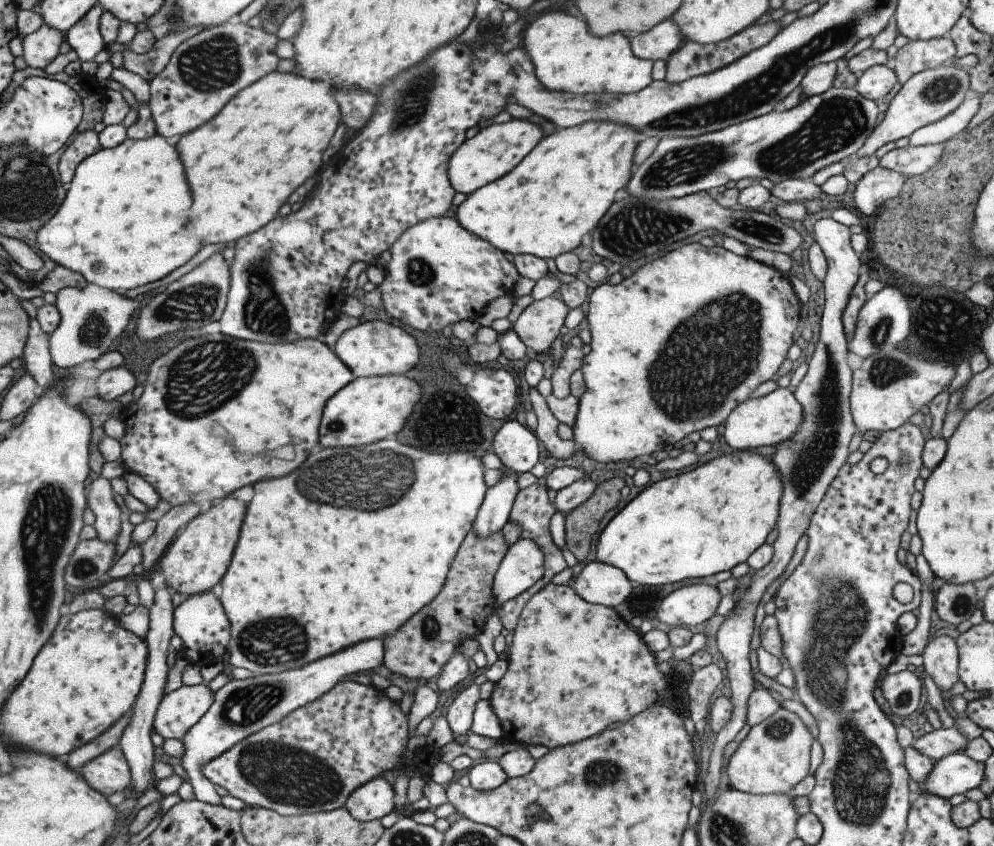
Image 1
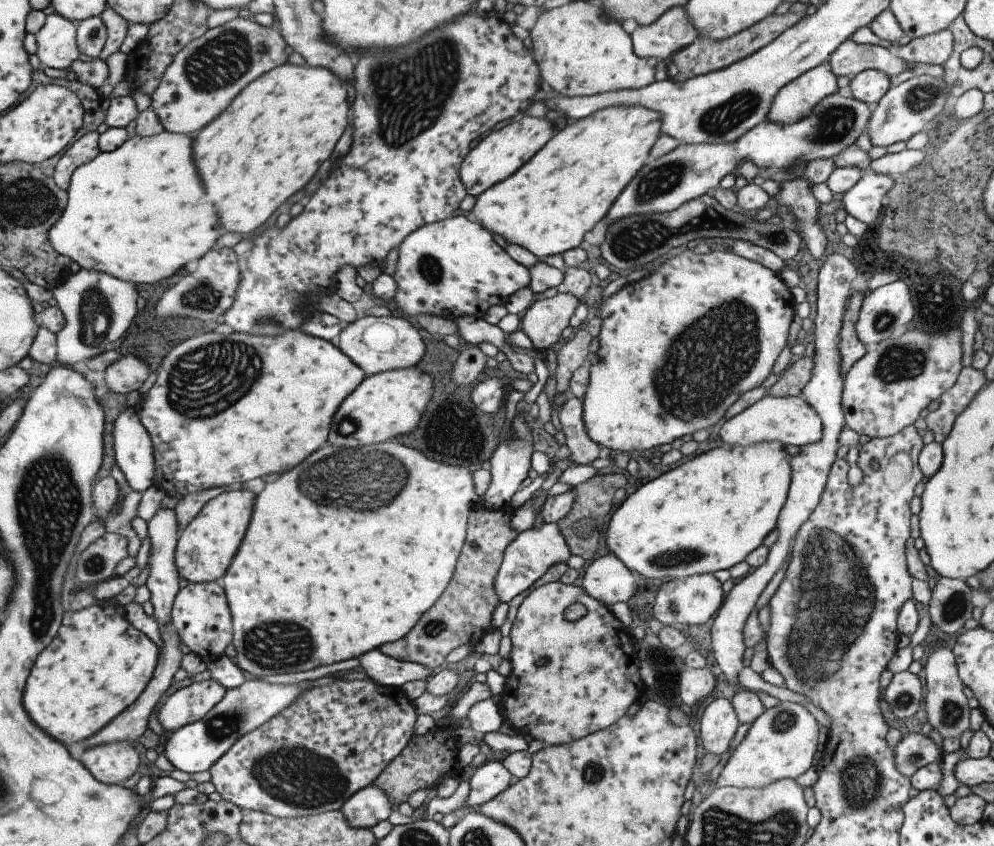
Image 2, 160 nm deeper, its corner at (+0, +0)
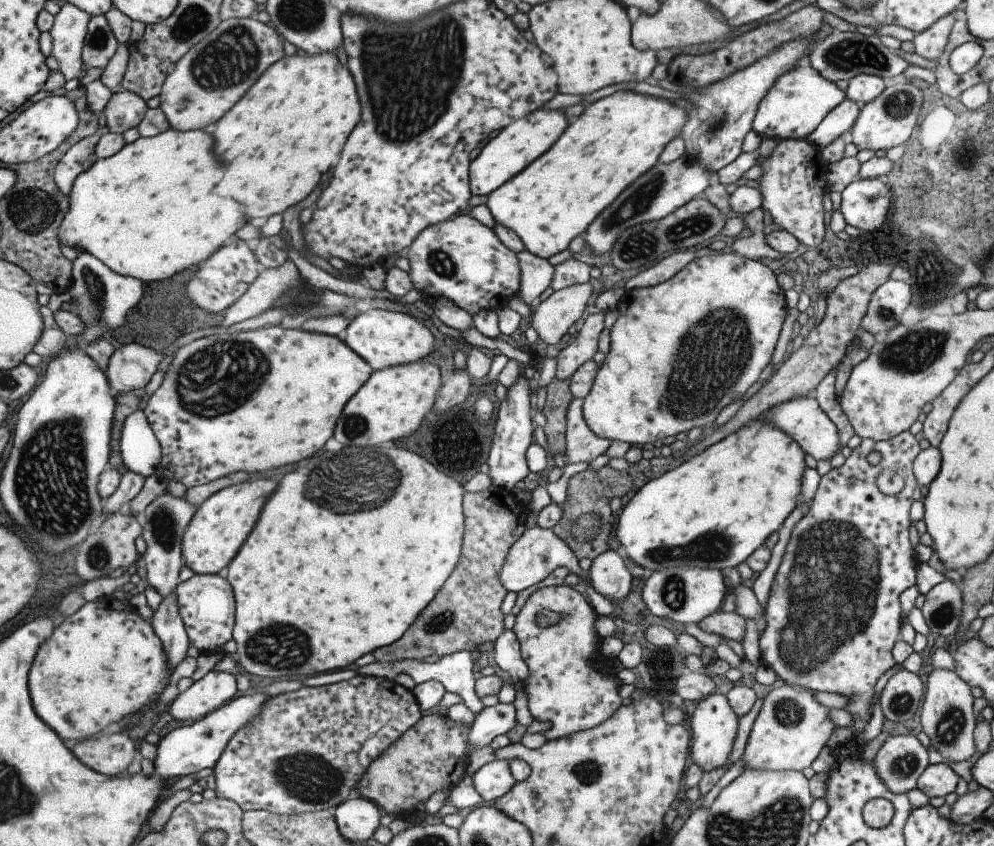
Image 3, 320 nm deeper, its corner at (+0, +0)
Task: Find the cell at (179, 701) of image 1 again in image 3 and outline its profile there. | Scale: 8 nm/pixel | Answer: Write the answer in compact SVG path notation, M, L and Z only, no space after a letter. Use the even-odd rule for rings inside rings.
M209 671L184 692L180 692L168 710L175 720L196 720L229 702L237 692L235 675Z

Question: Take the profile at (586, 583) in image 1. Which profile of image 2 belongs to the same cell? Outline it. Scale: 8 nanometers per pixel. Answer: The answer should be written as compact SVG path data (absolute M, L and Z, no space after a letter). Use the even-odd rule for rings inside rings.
M613 553L593 560L581 578L581 588L601 604L627 602L635 590L637 576Z

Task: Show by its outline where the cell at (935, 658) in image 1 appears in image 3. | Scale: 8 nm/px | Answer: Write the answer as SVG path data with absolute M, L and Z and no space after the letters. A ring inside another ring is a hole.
M933 669L925 682L919 724L944 762L965 762L975 754L976 744L972 734L976 721L971 707L974 698L969 690L971 688L964 680L953 671L944 669Z

